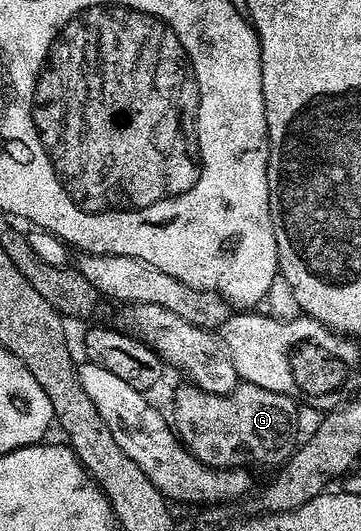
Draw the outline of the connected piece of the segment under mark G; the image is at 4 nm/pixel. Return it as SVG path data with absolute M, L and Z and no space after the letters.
M243 382L237 383L236 389L230 395L214 395L202 391L196 385L185 385L174 394L170 418L181 443L207 468L234 468L252 464L276 464L275 466L280 466L285 460L289 460L292 453L296 451L298 447L297 401L278 394L274 390L262 390L262 386Z

